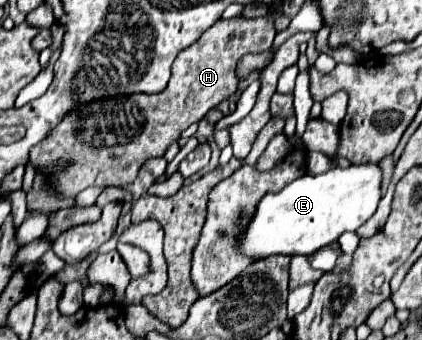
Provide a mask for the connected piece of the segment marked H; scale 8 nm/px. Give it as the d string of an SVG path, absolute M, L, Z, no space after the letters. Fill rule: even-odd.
M270 16L254 18L254 20L246 20L246 18L218 20L214 26L210 26L196 40L194 46L182 50L182 54L176 58L176 62L172 66L172 78L170 78L164 92L106 96L106 98L88 102L86 106L66 112L64 118L46 134L46 138L30 150L30 162L34 164L34 168L40 166L42 170L46 170L46 174L54 174L54 182L58 182L58 186L62 186L62 190L66 190L66 194L80 194L84 188L94 186L94 184L96 186L108 184L108 186L126 188L130 182L136 180L138 170L142 168L142 164L146 160L164 156L166 148L178 140L180 132L184 132L190 124L200 122L210 108L218 106L222 100L236 94L238 78L236 78L234 70L236 70L238 60L244 54L268 50L274 42L274 36L276 36L276 28L274 28L274 20ZM34 154L50 154L50 156L56 156L56 160L50 162L52 168L48 168L48 164L36 162Z

